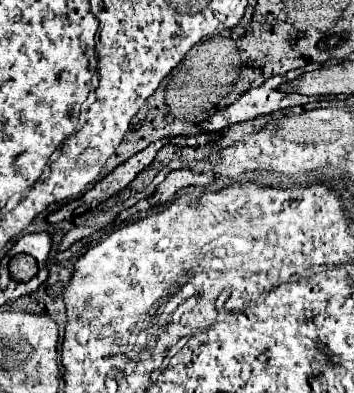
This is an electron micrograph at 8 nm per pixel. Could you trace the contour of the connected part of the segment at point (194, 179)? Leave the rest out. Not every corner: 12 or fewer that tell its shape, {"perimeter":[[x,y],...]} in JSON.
{"perimeter":[[174,169],[158,185],[162,201],[168,201],[184,187],[210,185],[212,171],[192,173]]}

